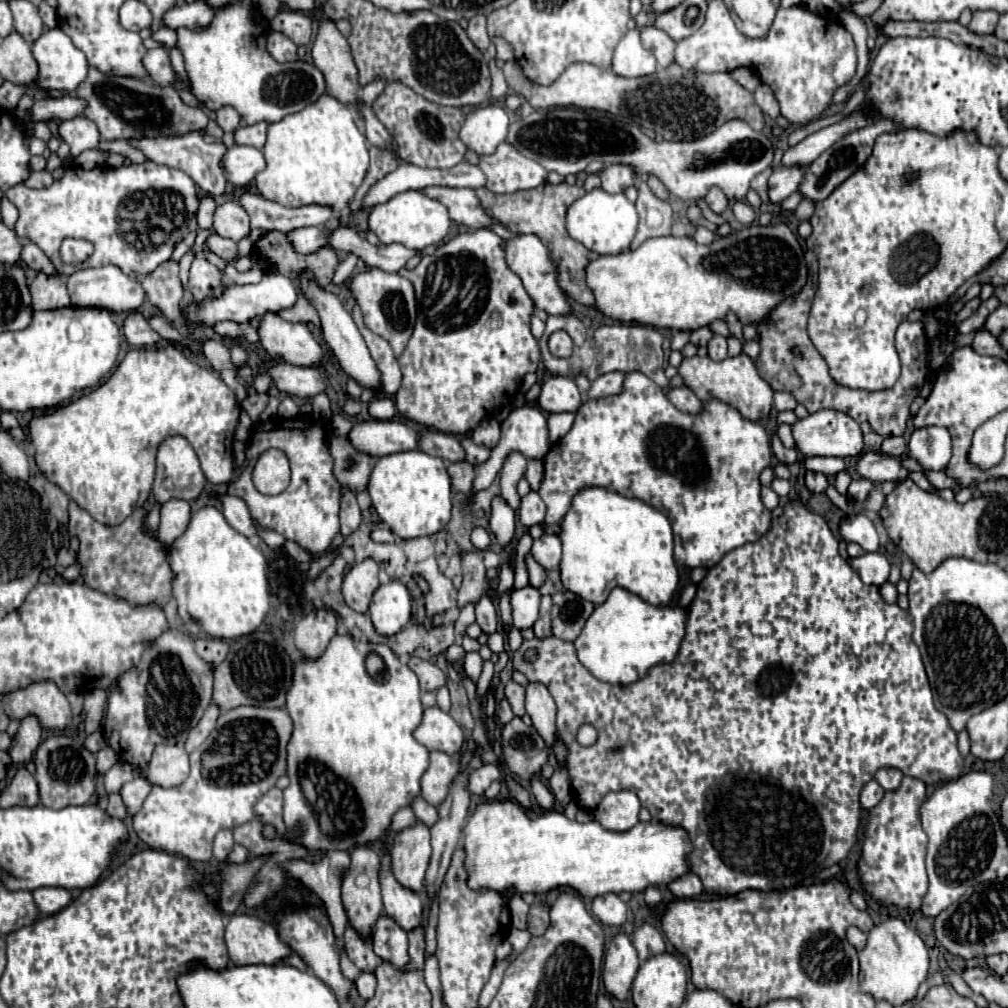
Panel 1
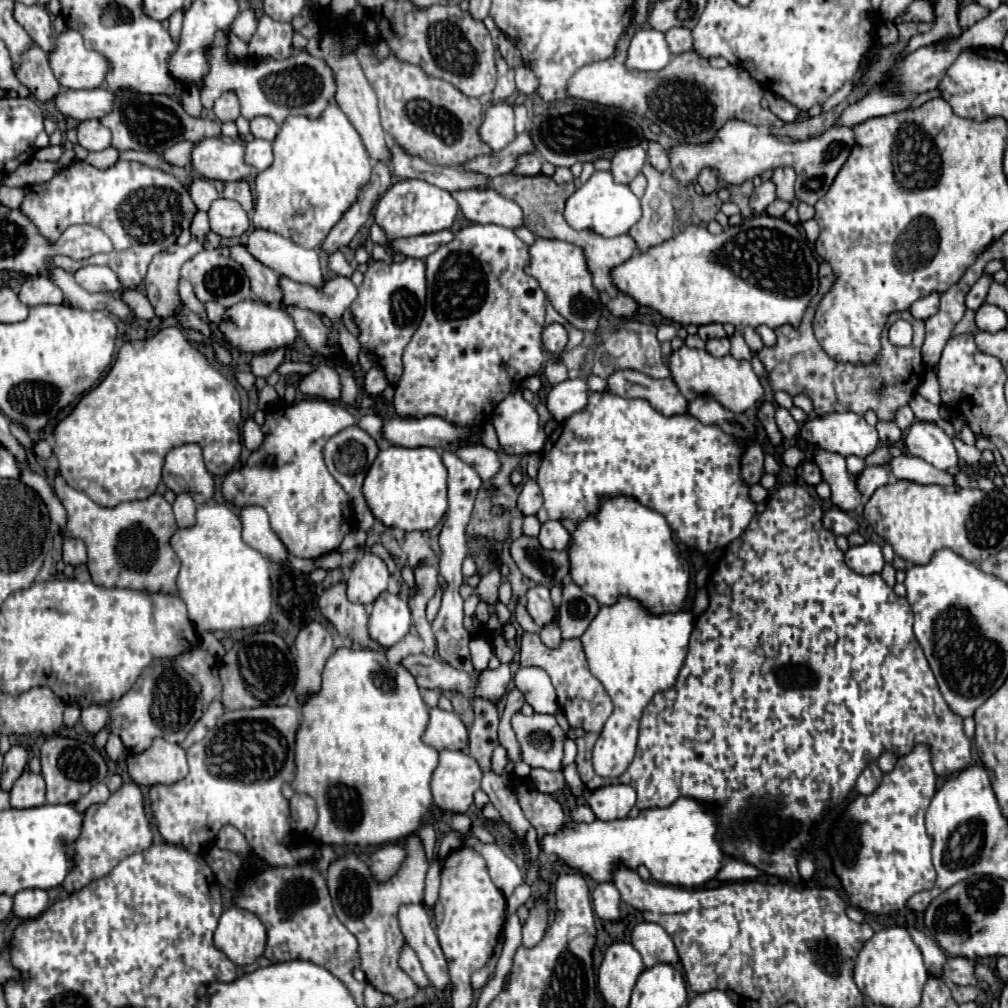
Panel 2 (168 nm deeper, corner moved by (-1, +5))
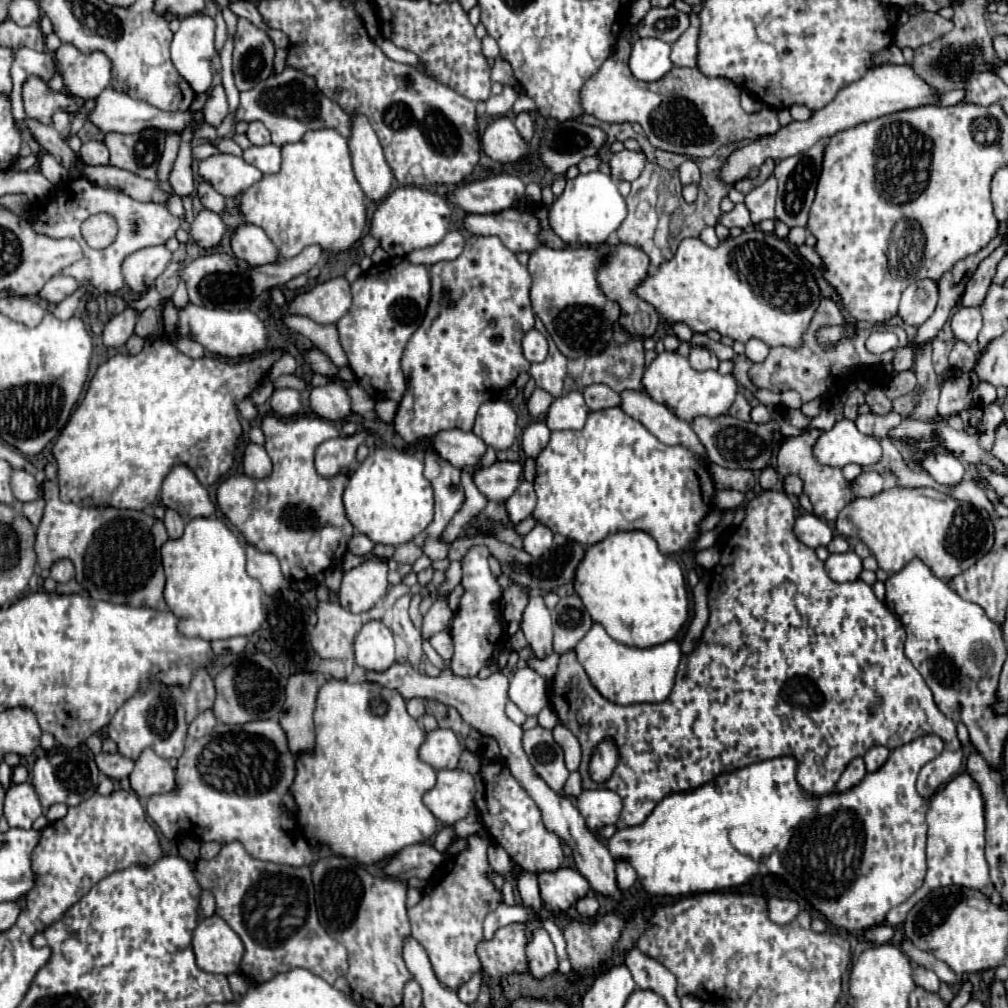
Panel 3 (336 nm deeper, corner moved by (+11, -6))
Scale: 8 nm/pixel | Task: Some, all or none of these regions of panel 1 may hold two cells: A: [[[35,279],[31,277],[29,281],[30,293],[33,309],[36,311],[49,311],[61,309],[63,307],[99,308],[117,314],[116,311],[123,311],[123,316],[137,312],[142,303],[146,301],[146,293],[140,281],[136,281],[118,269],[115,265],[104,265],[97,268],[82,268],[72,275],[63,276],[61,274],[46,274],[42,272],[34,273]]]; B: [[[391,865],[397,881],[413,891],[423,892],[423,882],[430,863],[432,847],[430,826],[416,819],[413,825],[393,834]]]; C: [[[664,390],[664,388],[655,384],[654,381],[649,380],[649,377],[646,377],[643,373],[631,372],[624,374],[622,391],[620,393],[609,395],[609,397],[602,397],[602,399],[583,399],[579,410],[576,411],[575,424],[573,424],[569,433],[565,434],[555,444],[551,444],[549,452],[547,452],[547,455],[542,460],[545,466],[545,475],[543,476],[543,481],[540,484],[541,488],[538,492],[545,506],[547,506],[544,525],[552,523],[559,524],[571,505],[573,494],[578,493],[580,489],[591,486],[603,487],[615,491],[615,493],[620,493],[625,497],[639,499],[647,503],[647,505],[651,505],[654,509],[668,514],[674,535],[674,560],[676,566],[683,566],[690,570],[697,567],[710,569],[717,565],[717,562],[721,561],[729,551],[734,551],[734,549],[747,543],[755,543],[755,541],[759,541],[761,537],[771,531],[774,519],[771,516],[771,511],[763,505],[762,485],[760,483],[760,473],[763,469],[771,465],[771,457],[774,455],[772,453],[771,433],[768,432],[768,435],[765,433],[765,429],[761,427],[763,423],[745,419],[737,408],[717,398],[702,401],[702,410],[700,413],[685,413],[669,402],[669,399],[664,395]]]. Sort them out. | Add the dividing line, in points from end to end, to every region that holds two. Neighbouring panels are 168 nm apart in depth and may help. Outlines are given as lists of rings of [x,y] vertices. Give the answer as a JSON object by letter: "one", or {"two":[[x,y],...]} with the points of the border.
{"A":{"two":[[66,276],[65,284],[71,305]]},"B":"one","C":"one"}

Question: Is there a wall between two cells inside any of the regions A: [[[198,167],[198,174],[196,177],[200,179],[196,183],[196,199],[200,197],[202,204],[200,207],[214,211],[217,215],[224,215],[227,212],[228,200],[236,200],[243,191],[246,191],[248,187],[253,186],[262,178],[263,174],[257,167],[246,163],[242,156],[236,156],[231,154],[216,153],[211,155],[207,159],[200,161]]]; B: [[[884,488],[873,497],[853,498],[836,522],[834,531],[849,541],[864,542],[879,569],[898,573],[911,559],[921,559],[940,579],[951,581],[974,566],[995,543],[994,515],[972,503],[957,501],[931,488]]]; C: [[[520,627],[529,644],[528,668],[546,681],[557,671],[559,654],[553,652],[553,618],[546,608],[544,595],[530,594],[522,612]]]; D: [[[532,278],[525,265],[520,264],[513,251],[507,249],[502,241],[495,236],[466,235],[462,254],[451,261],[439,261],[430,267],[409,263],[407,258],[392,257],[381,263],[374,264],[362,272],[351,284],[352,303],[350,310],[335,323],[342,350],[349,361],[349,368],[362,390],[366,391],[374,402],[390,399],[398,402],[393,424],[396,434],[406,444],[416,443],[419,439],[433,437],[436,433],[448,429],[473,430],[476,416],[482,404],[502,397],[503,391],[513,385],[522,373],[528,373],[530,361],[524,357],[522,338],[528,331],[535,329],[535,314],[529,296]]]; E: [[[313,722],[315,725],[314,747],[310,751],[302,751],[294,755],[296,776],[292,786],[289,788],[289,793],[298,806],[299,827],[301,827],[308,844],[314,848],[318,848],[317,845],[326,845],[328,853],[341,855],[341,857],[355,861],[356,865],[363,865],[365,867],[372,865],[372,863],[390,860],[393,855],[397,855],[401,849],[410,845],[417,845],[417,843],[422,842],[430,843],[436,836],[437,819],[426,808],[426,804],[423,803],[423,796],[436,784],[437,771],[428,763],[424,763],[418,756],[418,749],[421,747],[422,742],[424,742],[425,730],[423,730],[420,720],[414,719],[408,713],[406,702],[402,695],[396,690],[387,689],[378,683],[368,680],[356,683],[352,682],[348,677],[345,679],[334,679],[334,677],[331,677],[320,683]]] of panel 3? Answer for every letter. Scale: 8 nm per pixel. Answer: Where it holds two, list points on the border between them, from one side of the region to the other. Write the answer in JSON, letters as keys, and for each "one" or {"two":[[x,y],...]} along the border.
{"A":{"two":[[200,180],[207,181],[228,199]]},"B":"one","C":{"two":[[530,650],[538,657],[544,657],[549,652],[553,652]]},"D":{"two":[[429,267],[429,298],[424,316],[404,345],[400,357],[405,388],[398,402]]},"E":"one"}

